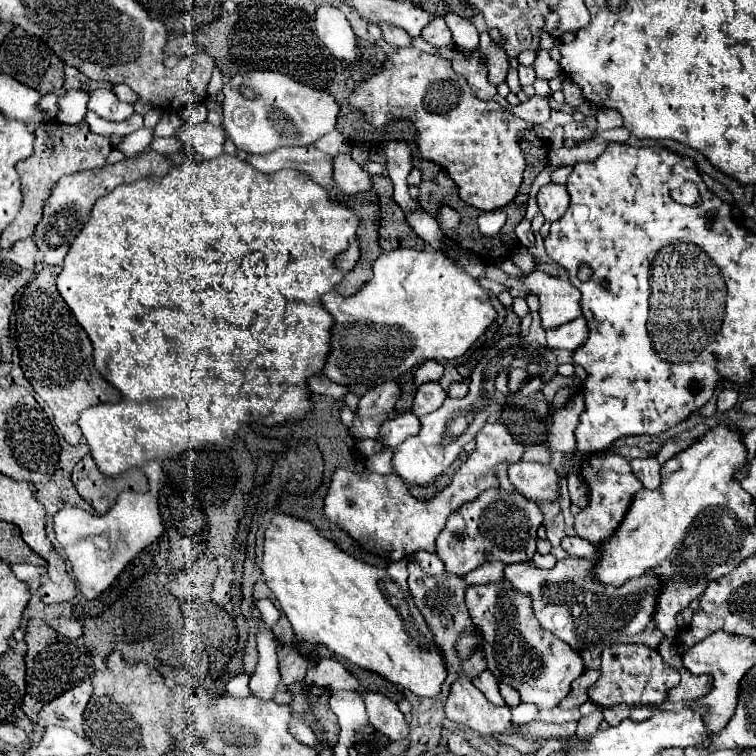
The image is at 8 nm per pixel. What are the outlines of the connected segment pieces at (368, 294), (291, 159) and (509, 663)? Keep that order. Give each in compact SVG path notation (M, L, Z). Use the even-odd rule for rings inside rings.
M396 248L392 252L384 252L374 262L374 278L366 282L358 294L342 298L336 292L328 292L322 296L322 304L334 316L332 352L326 360L324 376L352 390L352 394L346 394L344 400L354 414L358 410L358 400L368 388L374 388L386 380L396 380L408 368L416 364L420 366L426 360L446 362L464 356L496 318L490 292L482 288L476 278L460 270L460 266L456 266L442 252L414 248Z
M314 146L278 148L272 154L260 154L260 156L252 154L252 156L248 156L246 162L264 174L272 174L282 168L306 172L324 190L328 190L328 192L336 190L336 182L332 180L332 156L320 152Z
M500 580L496 584L470 586L466 590L466 606L476 632L484 638L482 652L488 668L498 668L500 678L520 692L522 702L550 710L570 694L570 684L586 670L582 656L552 632L540 628L528 596L516 592L508 580Z

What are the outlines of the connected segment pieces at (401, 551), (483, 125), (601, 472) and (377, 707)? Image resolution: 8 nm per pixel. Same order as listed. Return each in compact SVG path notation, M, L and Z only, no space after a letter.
M500 422L486 424L476 436L476 450L468 456L464 466L454 474L452 484L436 494L432 500L416 500L400 478L392 474L363 474L350 470L336 470L332 476L332 484L328 496L324 500L324 516L328 522L340 526L354 540L360 542L362 548L388 558L388 560L404 560L418 550L434 552L436 538L444 528L448 516L456 512L464 502L474 500L482 490L498 486L494 468L500 462L518 462L522 458L524 446L512 438L508 428Z
M400 48L384 60L380 72L370 74L368 80L354 86L354 92L348 100L366 116L366 122L370 122L374 128L382 128L392 120L410 120L416 128L416 144L422 158L432 160L444 168L444 172L456 182L460 198L466 204L488 212L500 210L514 200L522 184L522 172L526 168L520 140L524 132L532 130L532 124L514 116L494 100L484 102L472 96L468 82L464 80L464 76L454 72L450 60L436 58L416 48Z
M600 452L588 456L582 462L582 478L590 490L590 504L584 510L580 510L580 514L576 516L574 530L580 538L590 540L592 544L602 544L606 538L610 538L616 532L616 528L620 526L632 504L634 494L642 488L642 484L634 476L630 462L620 454L612 454L612 452Z
M370 690L362 692L362 696L364 696L364 702L366 702L368 718L386 738L408 740L410 728L404 720L404 714L398 710L396 702L382 696L380 692L370 692Z

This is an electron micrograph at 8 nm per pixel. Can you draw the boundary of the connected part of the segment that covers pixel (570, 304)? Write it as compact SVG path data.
M486 264L486 278L490 280L496 280L500 284L506 284L506 286L512 286L524 294L536 294L538 300L540 300L540 322L542 322L542 328L544 330L552 330L560 324L566 324L574 318L578 318L582 312L580 312L580 290L574 288L570 282L566 280L560 280L560 278L554 278L554 276L548 276L544 274L542 270L536 270L528 276L522 276L522 278L516 278L512 274L506 274L502 272L500 268L496 268L494 264Z

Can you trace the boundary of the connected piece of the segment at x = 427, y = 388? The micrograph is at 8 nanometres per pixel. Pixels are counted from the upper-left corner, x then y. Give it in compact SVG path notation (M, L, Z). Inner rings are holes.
M428 382L422 384L414 396L414 404L412 404L412 414L416 414L418 418L424 414L430 414L434 410L438 410L446 400L446 392L442 390L442 386L438 382Z

